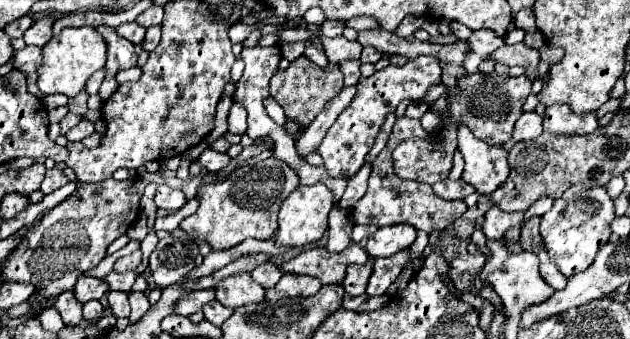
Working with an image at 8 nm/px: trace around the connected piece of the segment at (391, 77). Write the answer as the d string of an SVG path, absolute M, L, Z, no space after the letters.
M418 56L416 60L410 60L406 66L390 64L382 70L374 72L370 78L362 80L356 100L352 100L350 108L346 108L338 116L336 124L326 132L324 140L316 148L316 152L324 160L328 174L332 178L340 178L342 174L348 174L352 178L364 164L366 154L372 150L386 114L396 110L396 106L404 98L412 98L414 102L422 100L426 96L428 88L438 82L440 82L440 62L434 56Z

